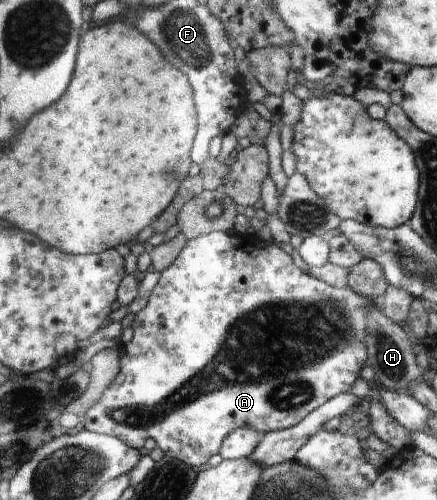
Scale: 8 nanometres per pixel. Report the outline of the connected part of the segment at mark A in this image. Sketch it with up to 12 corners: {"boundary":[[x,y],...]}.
{"boundary":[[188,236],[84,430],[207,466],[367,361],[367,297]]}

